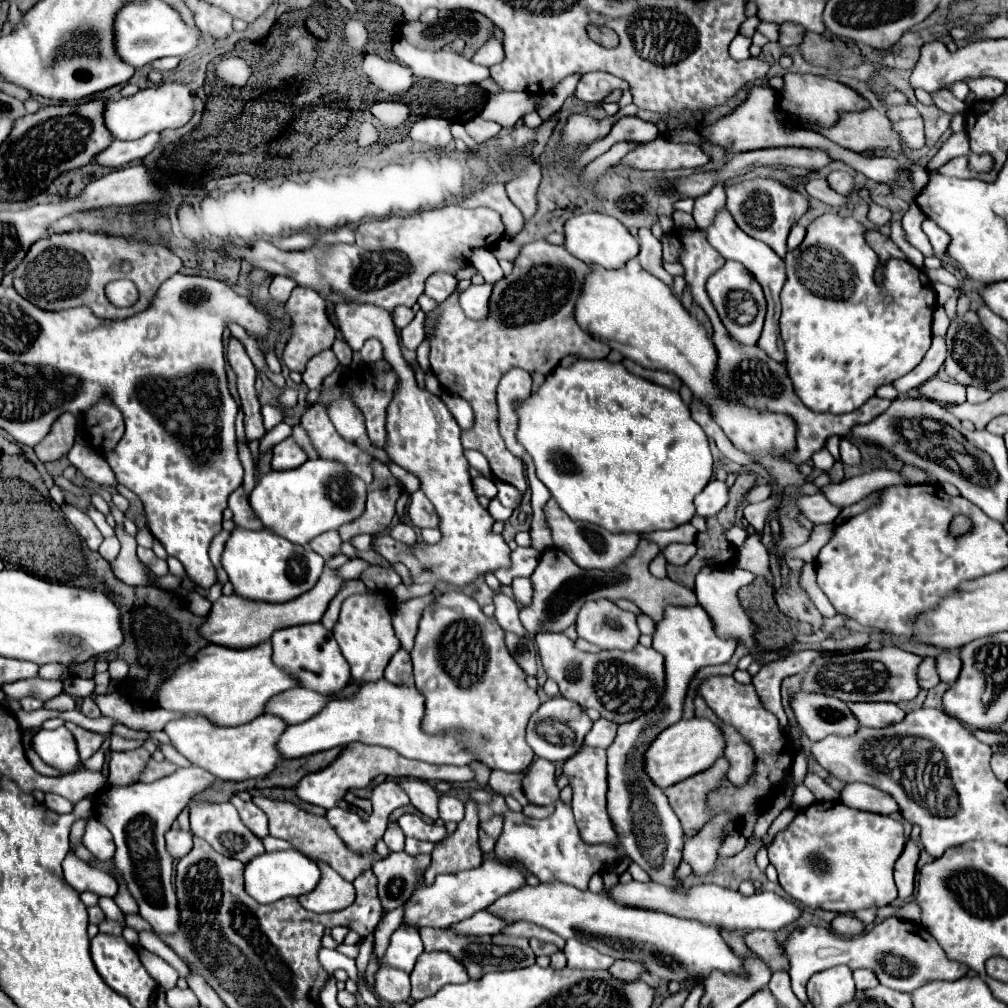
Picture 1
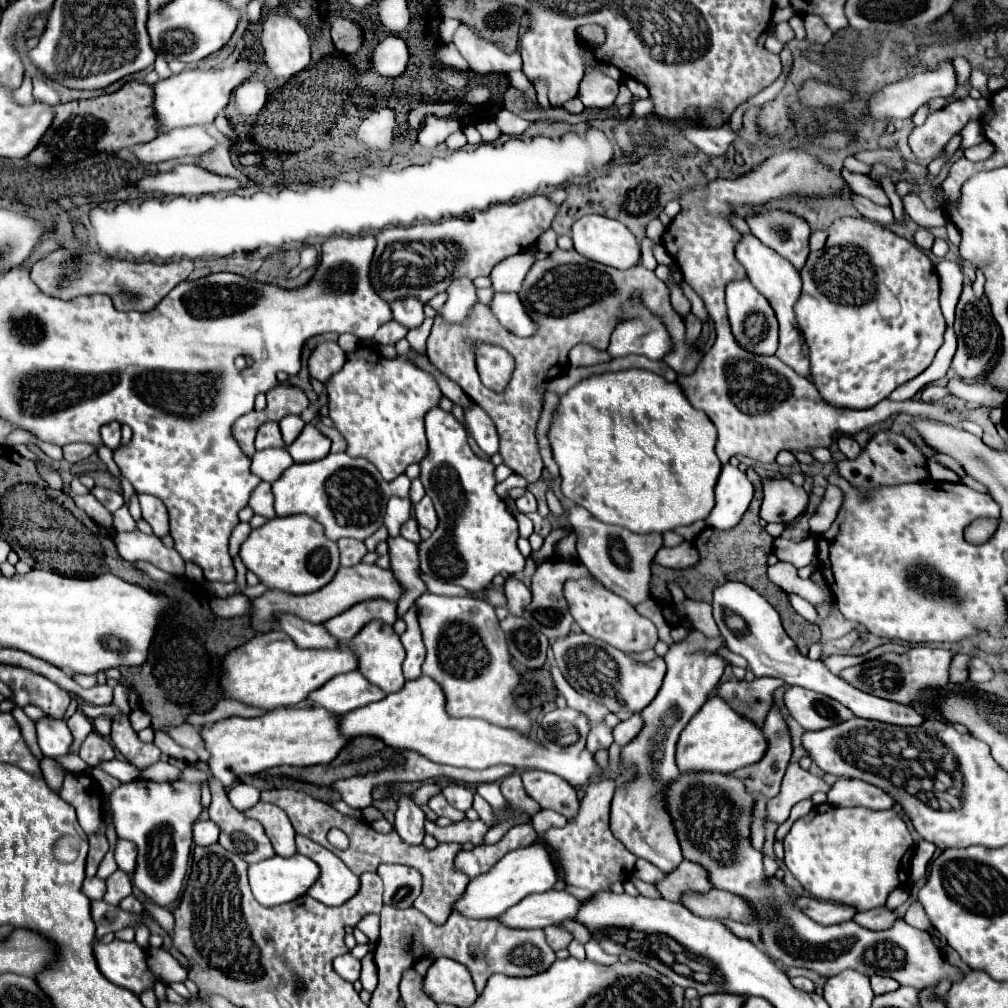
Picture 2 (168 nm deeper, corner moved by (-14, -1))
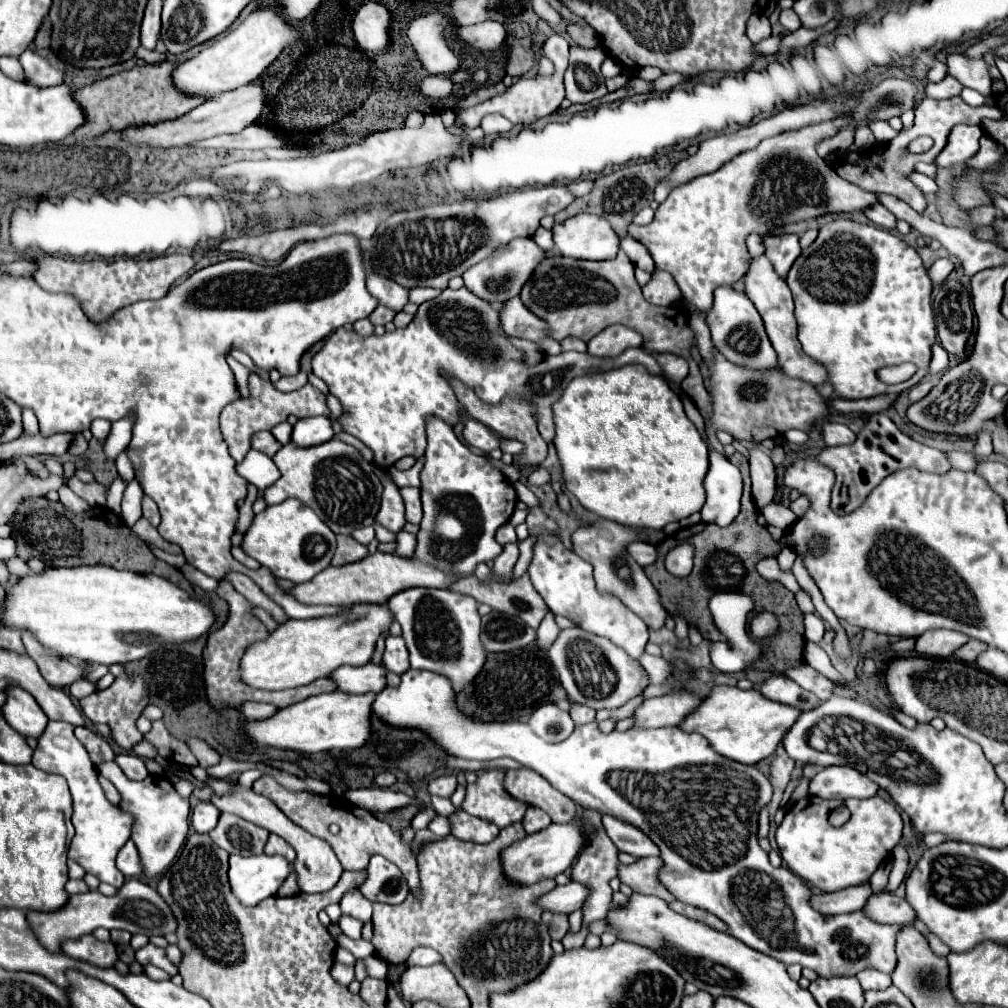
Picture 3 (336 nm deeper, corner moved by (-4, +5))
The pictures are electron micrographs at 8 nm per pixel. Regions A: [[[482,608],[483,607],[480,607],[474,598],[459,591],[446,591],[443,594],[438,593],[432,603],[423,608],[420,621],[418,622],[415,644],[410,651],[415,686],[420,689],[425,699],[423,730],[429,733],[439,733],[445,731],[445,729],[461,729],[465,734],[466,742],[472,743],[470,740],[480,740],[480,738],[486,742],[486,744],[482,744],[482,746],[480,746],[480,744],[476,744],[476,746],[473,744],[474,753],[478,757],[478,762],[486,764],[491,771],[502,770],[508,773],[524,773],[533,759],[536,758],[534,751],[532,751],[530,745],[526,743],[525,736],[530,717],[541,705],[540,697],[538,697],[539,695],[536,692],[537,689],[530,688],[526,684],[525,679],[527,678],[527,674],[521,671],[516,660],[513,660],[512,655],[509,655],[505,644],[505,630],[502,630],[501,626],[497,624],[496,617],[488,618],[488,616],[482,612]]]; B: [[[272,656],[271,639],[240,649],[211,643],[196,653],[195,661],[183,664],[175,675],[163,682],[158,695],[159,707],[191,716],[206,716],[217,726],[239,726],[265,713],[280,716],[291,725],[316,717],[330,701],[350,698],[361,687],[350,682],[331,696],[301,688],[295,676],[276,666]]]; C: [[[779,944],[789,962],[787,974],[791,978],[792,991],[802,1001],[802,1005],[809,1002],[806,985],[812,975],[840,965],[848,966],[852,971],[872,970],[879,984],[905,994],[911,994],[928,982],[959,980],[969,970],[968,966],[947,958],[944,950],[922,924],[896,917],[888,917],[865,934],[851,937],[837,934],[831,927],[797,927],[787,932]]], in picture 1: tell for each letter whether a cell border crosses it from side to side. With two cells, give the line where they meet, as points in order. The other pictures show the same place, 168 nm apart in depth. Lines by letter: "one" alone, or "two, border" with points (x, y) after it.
A: one
B: two, border (298, 687), (286, 689), (276, 694), (266, 704), (266, 712)
C: one

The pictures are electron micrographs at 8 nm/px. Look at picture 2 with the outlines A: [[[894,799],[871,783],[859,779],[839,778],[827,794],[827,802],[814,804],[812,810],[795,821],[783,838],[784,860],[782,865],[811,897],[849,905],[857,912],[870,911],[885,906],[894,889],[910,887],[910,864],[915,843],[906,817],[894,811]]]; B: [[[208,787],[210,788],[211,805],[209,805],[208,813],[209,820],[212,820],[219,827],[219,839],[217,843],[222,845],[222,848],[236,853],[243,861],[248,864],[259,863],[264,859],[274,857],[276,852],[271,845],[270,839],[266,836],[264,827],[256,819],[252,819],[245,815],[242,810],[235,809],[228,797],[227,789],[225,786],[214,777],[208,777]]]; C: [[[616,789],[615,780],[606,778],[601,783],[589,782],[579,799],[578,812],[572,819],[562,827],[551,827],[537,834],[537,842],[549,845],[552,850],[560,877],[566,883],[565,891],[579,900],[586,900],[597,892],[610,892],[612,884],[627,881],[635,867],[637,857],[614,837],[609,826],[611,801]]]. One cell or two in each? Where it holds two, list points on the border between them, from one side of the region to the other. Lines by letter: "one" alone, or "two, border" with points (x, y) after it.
A: two, border (826, 802), (845, 807), (866, 806), (873, 809), (892, 809)
B: one
C: one

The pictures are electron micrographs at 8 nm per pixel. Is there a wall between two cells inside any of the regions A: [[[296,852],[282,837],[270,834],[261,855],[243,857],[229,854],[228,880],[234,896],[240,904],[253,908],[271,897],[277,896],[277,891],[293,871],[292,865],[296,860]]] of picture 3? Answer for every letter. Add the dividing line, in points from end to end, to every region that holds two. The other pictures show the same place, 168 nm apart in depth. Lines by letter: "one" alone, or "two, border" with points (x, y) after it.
A: two, border (263, 852), (266, 854), (279, 854), (291, 865)

